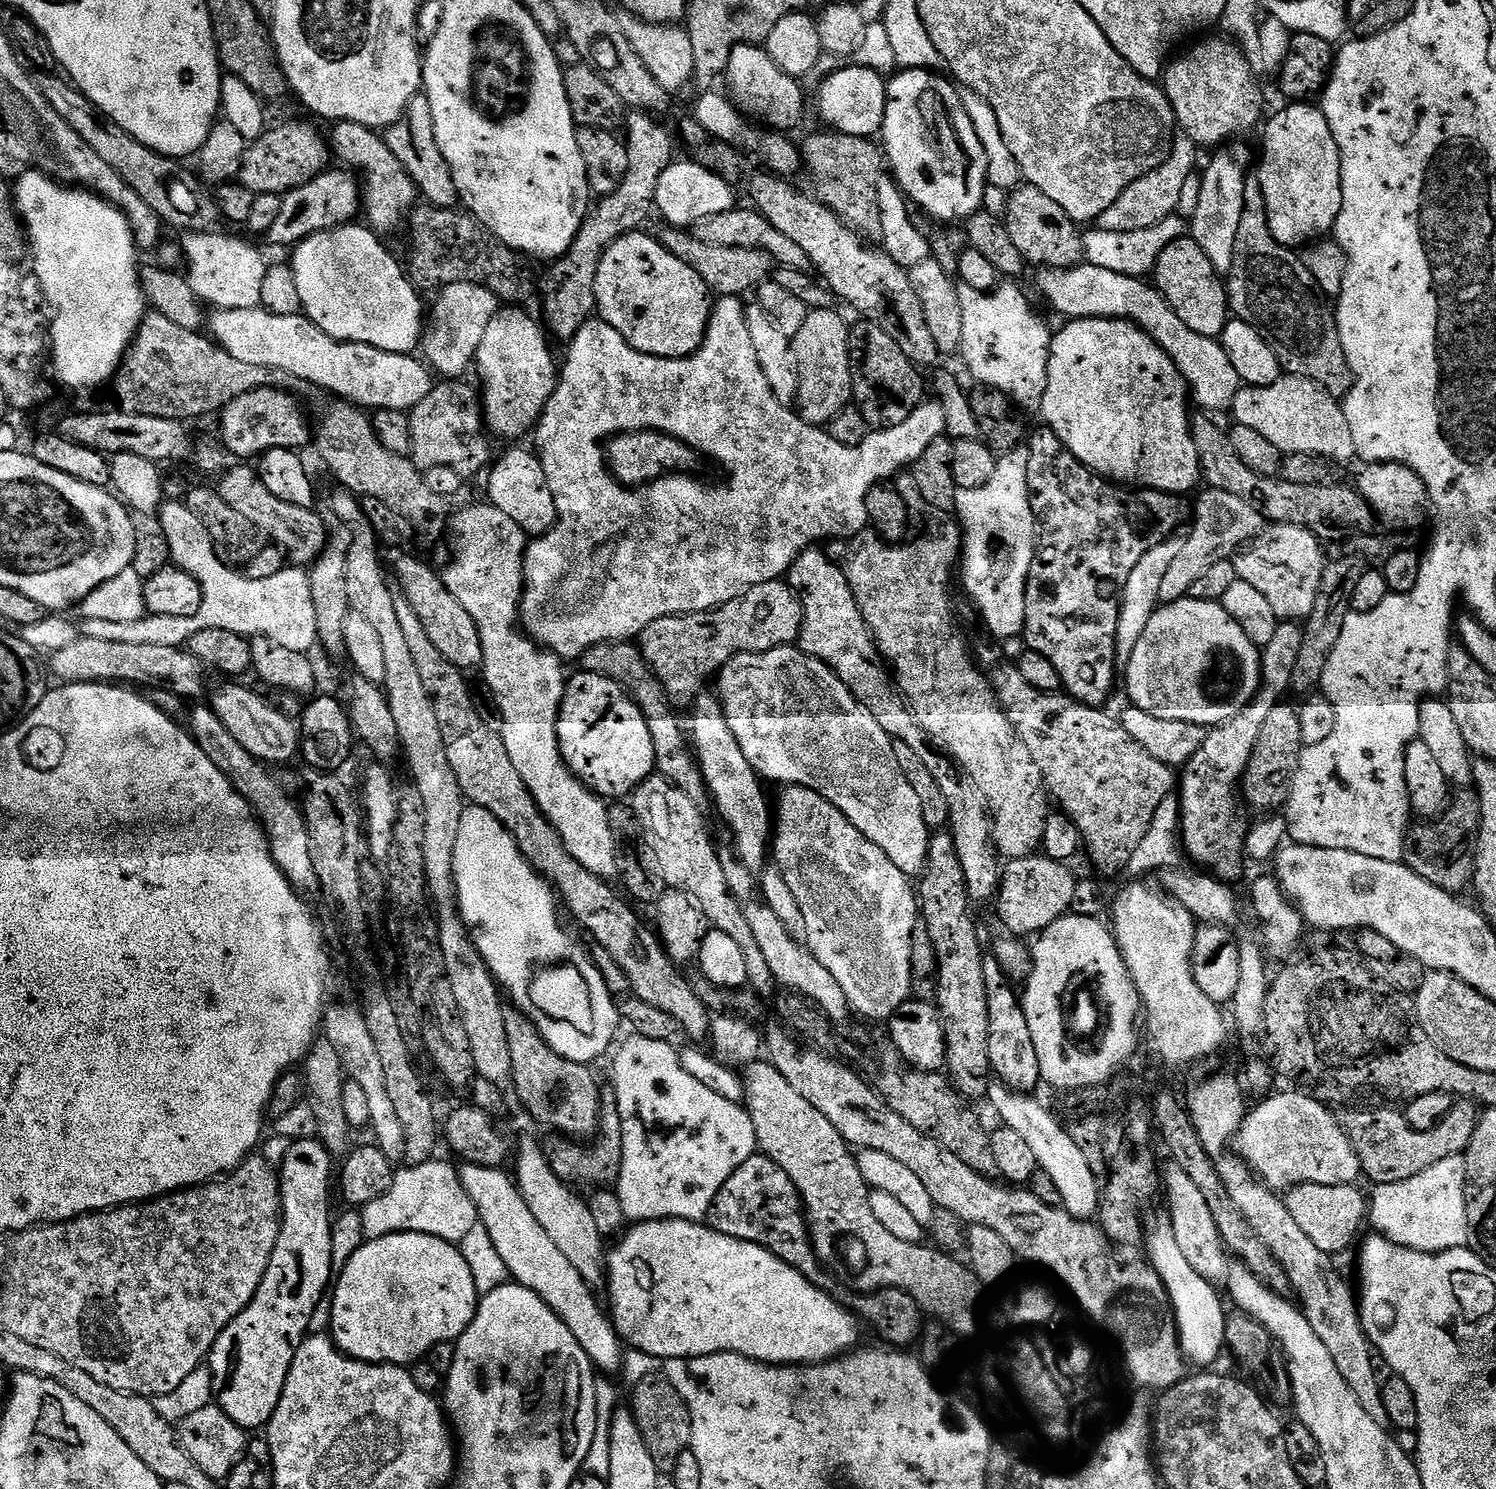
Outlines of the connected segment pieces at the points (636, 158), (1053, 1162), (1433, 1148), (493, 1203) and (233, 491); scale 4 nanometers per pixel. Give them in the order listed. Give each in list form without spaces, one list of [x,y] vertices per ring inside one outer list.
[[[643,110],[631,111],[626,118],[628,130],[624,133],[624,141],[627,146],[627,176],[608,196],[601,197],[595,206],[589,211],[587,218],[580,228],[579,235],[575,242],[568,249],[566,255],[555,261],[550,274],[546,280],[541,279],[538,284],[541,295],[544,294],[544,318],[549,333],[570,342],[576,336],[576,332],[582,328],[588,319],[593,317],[596,306],[596,291],[594,282],[597,281],[598,266],[601,264],[602,254],[618,237],[627,233],[637,231],[644,226],[648,216],[655,211],[656,196],[658,190],[658,180],[661,178],[661,171],[666,170],[673,163],[674,146],[669,132],[658,122],[651,113]]]
[[[992,1082],[988,1085],[986,1100],[992,1103],[994,1111],[1000,1115],[999,1123],[1003,1127],[1014,1130],[1018,1134],[1022,1134],[1022,1138],[1030,1145],[1030,1150],[1036,1155],[1036,1163],[1039,1171],[1050,1174],[1050,1178],[1054,1178],[1054,1186],[1058,1186],[1058,1194],[1062,1194],[1062,1207],[1066,1209],[1072,1216],[1081,1218],[1092,1218],[1099,1213],[1102,1203],[1102,1188],[1096,1185],[1098,1180],[1097,1173],[1090,1170],[1090,1162],[1086,1162],[1086,1154],[1078,1146],[1078,1142],[1074,1142],[1071,1131],[1067,1127],[1060,1125],[1060,1120],[1043,1104],[1040,1100],[1035,1100],[1035,1095],[1015,1092],[1003,1082]]]
[[[1457,1099],[1450,1114],[1434,1126],[1434,1130],[1414,1130],[1409,1126],[1403,1111],[1392,1108],[1364,1108],[1361,1112],[1348,1112],[1342,1116],[1344,1132],[1350,1138],[1360,1158],[1360,1171],[1372,1179],[1373,1185],[1390,1182],[1406,1182],[1422,1170],[1442,1162],[1442,1158],[1454,1158],[1467,1153],[1468,1143],[1480,1121],[1477,1105],[1470,1100]]]
[[[464,1164],[459,1169],[460,1180],[475,1204],[478,1220],[488,1228],[509,1275],[515,1283],[538,1293],[554,1310],[554,1314],[562,1318],[565,1328],[578,1339],[581,1352],[587,1354],[595,1369],[597,1367],[608,1376],[619,1373],[626,1352],[611,1317],[600,1310],[595,1291],[571,1265],[566,1254],[555,1245],[546,1229],[539,1225],[538,1218],[526,1205],[524,1195],[513,1177],[506,1173],[505,1169],[480,1167],[477,1164]]]
[[[239,464],[227,470],[219,477],[217,493],[221,498],[244,516],[255,531],[262,530],[272,534],[271,540],[281,551],[284,551],[291,563],[298,566],[308,566],[316,562],[324,553],[328,541],[328,527],[312,508],[294,506],[293,503],[282,502],[270,493],[262,482],[259,473],[245,464]]]

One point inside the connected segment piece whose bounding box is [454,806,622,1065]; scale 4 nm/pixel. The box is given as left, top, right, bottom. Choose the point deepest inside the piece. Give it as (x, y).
(510, 909)

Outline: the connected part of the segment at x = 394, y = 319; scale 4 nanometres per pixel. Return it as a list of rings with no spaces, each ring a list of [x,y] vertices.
[[[360,222],[307,236],[295,245],[293,252],[296,253],[290,257],[294,282],[298,282],[303,315],[335,340],[345,340],[348,344],[369,344],[387,352],[412,354],[421,347],[426,332],[426,308],[424,312],[424,304],[416,293],[419,292],[417,285],[412,283],[405,265],[401,261],[399,264],[384,244],[387,243]]]

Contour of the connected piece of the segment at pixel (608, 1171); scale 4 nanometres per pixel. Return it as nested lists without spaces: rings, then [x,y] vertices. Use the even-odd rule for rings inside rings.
[[[608,1090],[603,1093],[600,1102],[600,1126],[596,1129],[596,1135],[591,1142],[577,1142],[575,1139],[559,1134],[551,1138],[553,1140],[546,1144],[546,1151],[552,1162],[552,1169],[569,1184],[573,1186],[581,1186],[580,1184],[612,1186],[619,1180],[622,1166],[622,1118],[618,1114],[615,1092]]]

